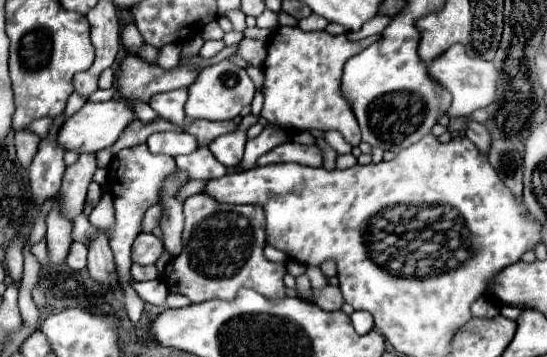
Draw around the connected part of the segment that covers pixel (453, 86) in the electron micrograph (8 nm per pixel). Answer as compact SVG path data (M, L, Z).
M454 44L440 58L432 60L428 64L428 72L440 86L444 86L452 94L452 104L448 108L450 116L470 116L474 110L486 108L496 100L498 70L494 68L494 62L468 56L462 44Z

